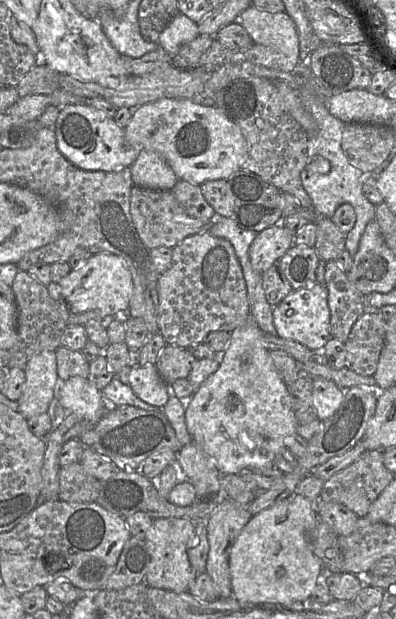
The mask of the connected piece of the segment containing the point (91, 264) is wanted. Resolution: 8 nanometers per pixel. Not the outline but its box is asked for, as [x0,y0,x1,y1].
[54,252,133,316]

